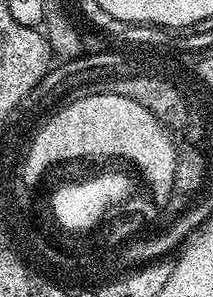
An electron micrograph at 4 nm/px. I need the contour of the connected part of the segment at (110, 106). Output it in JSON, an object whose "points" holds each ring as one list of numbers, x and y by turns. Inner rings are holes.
{"points":[[110,94,108,97,90,97,84,103,76,103,68,107,64,115,56,115,56,119,46,121,48,127,40,127,40,139,32,146,32,159,24,162,28,179,36,179,48,163,57,166,59,159,68,159,71,155,128,155,128,159,136,159,143,183,152,183,156,187,156,195,167,204,174,195,176,182,177,144,172,144,173,136,168,127,150,113,138,101,130,97]]}

